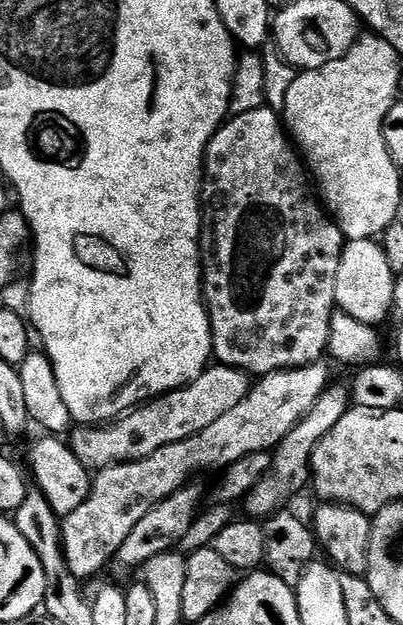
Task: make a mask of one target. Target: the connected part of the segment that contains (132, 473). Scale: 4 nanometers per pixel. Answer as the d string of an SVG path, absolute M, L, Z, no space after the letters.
M320 362L262 377L245 399L237 402L237 406L233 406L233 410L228 410L222 418L217 418L213 426L201 430L201 434L161 446L161 450L149 454L149 458L110 464L102 469L92 479L91 492L85 502L61 520L63 553L71 573L80 582L87 582L90 576L97 575L110 560L118 557L121 544L129 538L129 534L133 534L133 526L137 526L149 510L165 502L174 492L188 487L198 472L218 473L249 454L271 452L278 448L327 391L332 377L325 365Z

